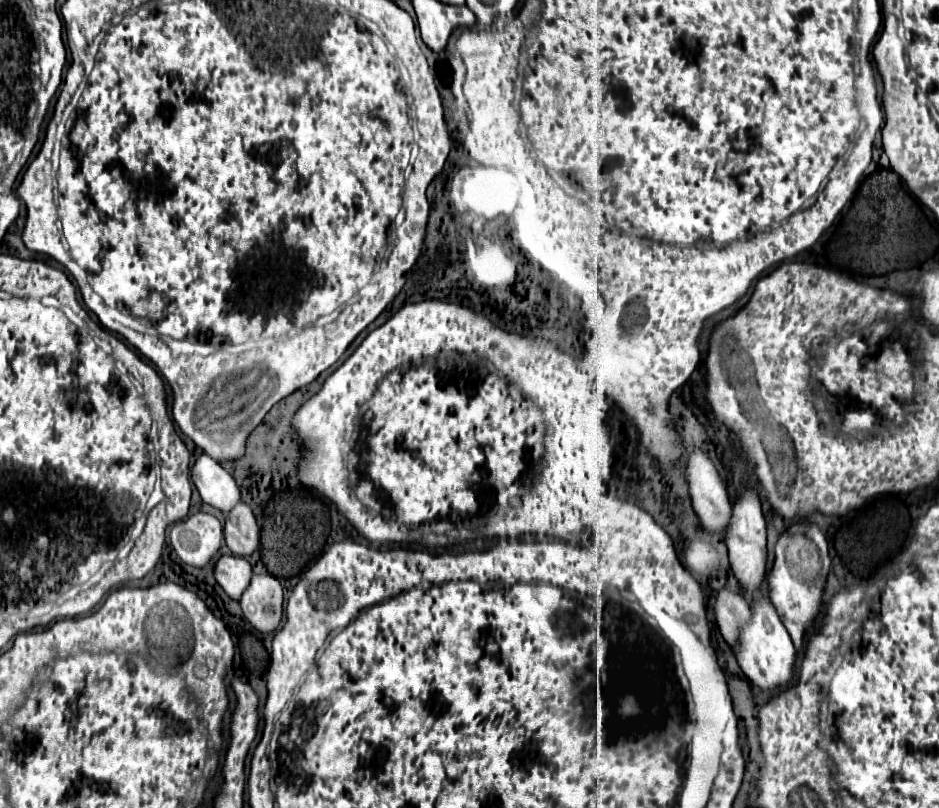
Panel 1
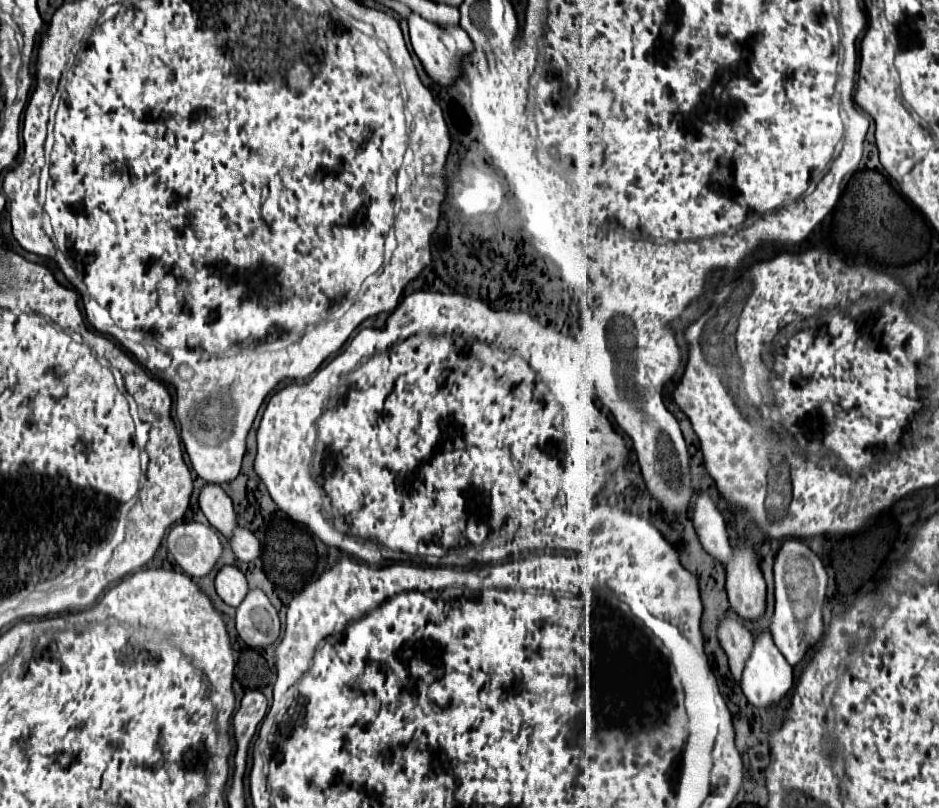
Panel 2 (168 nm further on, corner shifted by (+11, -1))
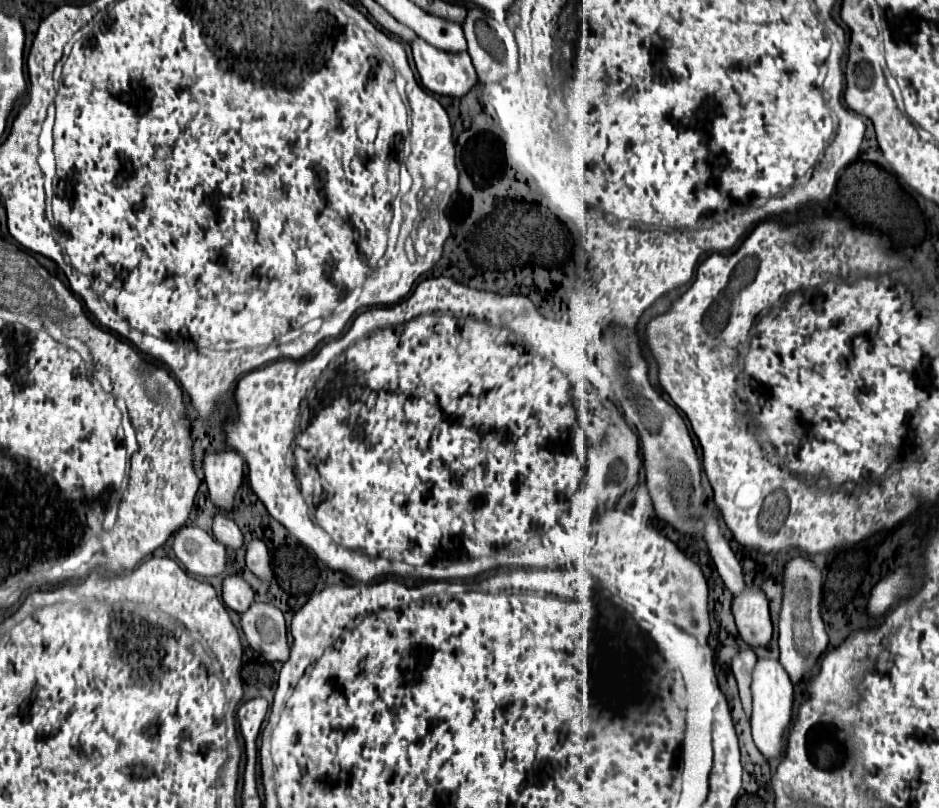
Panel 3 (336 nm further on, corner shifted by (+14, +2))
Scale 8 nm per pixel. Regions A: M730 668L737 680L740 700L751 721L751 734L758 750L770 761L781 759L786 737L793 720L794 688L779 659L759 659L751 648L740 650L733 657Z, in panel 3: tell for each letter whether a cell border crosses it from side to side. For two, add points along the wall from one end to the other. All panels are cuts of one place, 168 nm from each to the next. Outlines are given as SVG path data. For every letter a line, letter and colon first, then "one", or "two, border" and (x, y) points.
A: two, border (758, 658), (753, 667), (750, 682), (750, 695), (752, 699), (750, 719)

